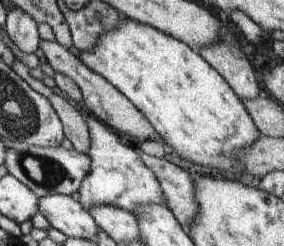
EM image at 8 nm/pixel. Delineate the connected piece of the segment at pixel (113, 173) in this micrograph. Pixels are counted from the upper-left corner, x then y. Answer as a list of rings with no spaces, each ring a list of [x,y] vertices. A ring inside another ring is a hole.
[[[87,111],[82,114],[90,131],[90,145],[86,153],[90,157],[90,171],[78,189],[82,207],[90,211],[94,205],[112,205],[134,212],[140,205],[165,205],[166,199],[156,175],[146,167],[146,163],[142,163],[134,146],[92,114]]]

